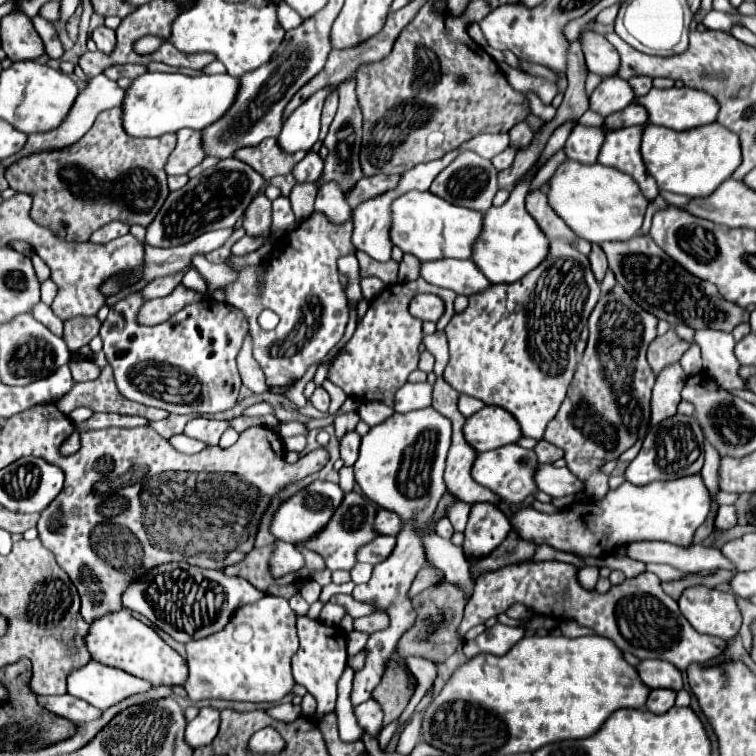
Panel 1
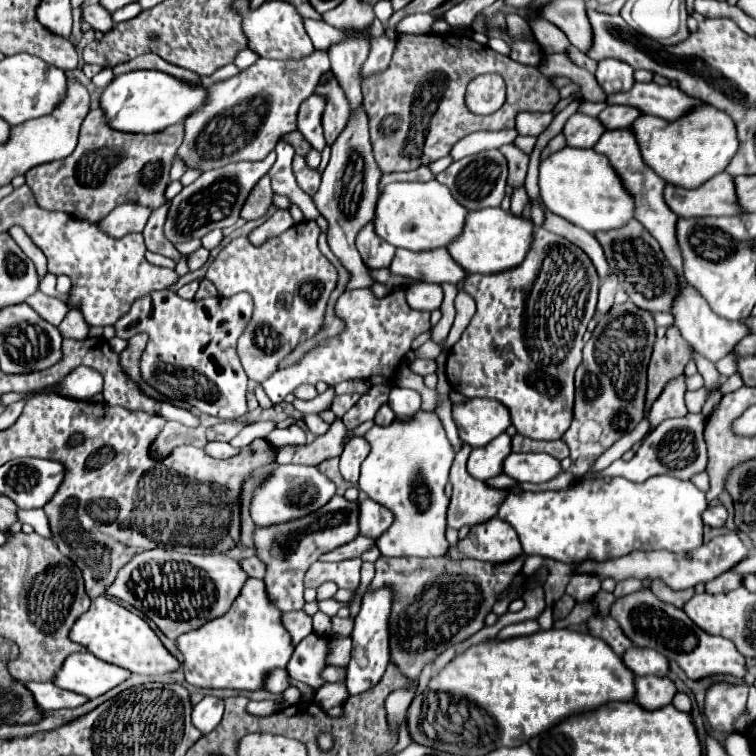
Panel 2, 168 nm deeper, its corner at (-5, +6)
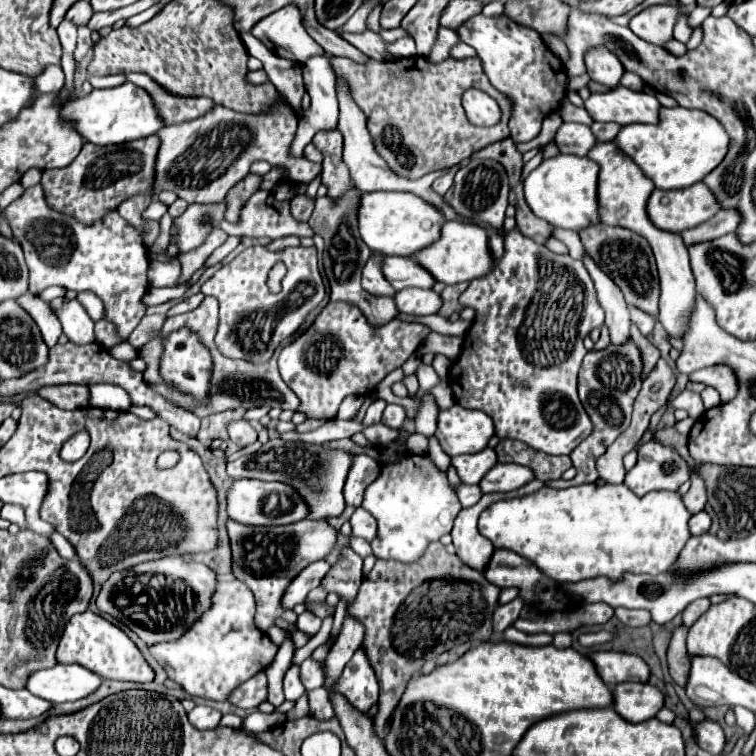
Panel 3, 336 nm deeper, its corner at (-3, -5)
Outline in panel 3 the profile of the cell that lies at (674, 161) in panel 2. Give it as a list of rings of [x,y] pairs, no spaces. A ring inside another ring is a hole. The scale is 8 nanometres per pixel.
[[[663,107],[659,125],[625,125],[615,141],[657,189],[687,189],[703,181],[725,159],[729,149],[729,135],[715,117],[683,107]]]

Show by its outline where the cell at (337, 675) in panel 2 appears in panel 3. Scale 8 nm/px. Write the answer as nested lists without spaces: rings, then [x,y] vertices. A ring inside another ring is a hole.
[[[304,693],[295,704],[295,707],[289,711],[287,715],[288,720],[295,720],[309,714],[309,704],[307,694]]]

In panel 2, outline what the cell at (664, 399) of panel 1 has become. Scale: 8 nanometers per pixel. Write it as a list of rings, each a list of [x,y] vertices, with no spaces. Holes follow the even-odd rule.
[[[679,376],[675,380],[671,380],[663,394],[657,398],[657,402],[653,404],[651,412],[649,412],[649,420],[651,420],[651,430],[661,424],[663,420],[667,418],[681,418],[685,416],[689,410],[685,406],[685,400],[683,400],[683,394],[685,394],[685,378]]]

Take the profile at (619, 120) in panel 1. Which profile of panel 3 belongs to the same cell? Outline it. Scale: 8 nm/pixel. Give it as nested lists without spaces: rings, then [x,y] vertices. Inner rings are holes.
[[[593,123],[591,131],[599,141],[615,141],[617,133],[621,131],[621,125],[619,123]]]

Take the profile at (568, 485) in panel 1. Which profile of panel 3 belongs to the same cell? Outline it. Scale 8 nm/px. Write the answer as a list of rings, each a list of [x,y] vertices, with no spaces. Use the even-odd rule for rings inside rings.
[[[497,463],[497,467],[493,467],[489,475],[485,475],[479,487],[483,493],[507,493],[531,483],[533,479],[535,473],[529,467],[515,463],[503,463],[503,465]]]

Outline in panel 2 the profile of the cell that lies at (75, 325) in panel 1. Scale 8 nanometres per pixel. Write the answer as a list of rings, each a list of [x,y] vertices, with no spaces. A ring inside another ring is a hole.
[[[71,310],[59,326],[59,332],[63,338],[85,338],[87,330],[89,330],[89,326],[79,310]]]

